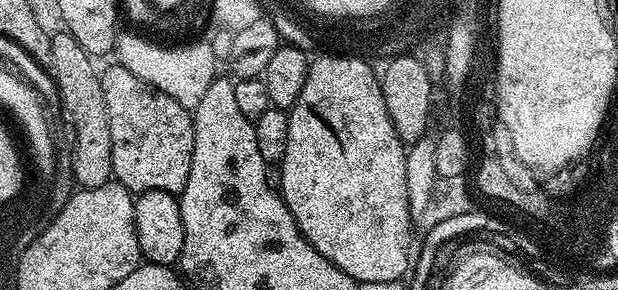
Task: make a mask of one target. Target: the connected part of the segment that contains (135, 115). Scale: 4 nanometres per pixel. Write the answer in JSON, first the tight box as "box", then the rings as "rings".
{"box":[100,65,194,193],"rings":[[[119,65],[103,68],[100,84],[102,97],[106,97],[106,117],[110,117],[115,182],[133,193],[183,191],[186,177],[190,177],[190,161],[194,157],[193,112]]]}

